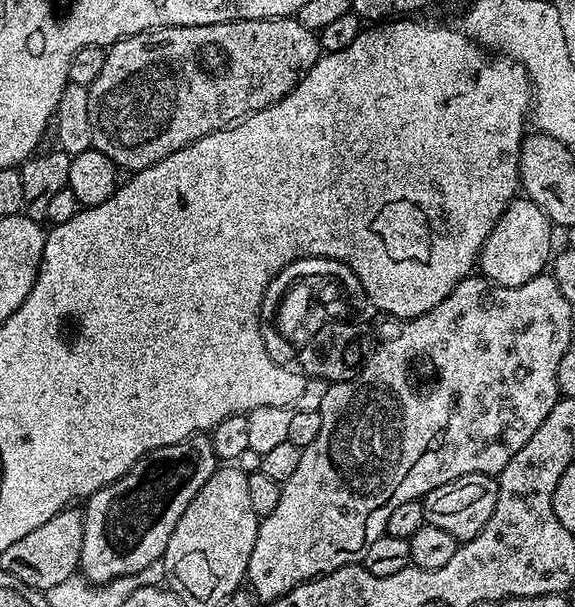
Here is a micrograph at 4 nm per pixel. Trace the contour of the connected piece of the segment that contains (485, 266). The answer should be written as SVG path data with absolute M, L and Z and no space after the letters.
M514 198L505 208L499 222L495 222L491 234L487 234L487 242L481 247L480 275L504 288L531 282L531 278L542 275L550 267L554 255L553 231L553 221L543 214L543 210L539 210L539 206L535 206L535 202L527 198Z

